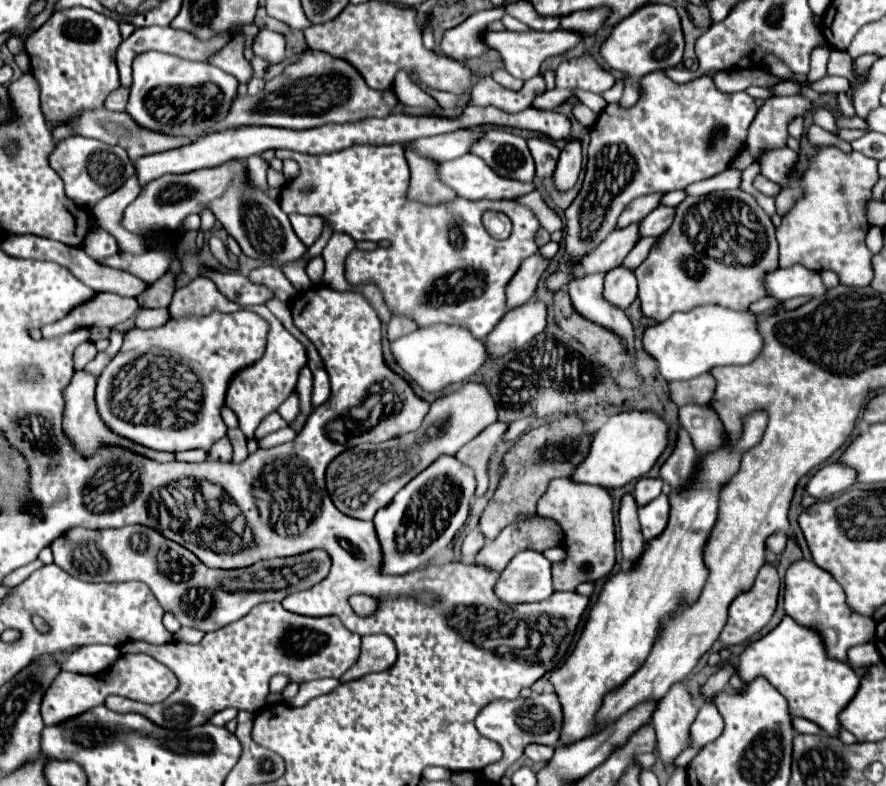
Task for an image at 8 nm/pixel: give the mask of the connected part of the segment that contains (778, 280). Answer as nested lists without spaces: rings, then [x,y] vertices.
[[[793,265],[789,269],[777,269],[765,277],[765,287],[775,299],[793,299],[799,295],[821,297],[825,285],[817,271],[809,271],[803,265]]]

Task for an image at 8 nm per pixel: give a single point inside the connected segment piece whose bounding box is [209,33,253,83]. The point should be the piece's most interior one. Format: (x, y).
(231, 59)

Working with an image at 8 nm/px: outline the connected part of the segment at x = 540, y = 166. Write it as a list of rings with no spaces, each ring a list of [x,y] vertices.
[[[529,139],[527,145],[529,145],[529,151],[537,165],[537,177],[545,179],[545,177],[553,175],[557,159],[559,159],[559,149],[547,139]]]

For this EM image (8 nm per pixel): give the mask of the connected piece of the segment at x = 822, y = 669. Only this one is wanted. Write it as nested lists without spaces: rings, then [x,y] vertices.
[[[791,617],[783,621],[765,637],[751,643],[739,657],[737,675],[743,683],[751,683],[757,677],[765,677],[789,705],[791,717],[803,717],[817,723],[825,735],[839,735],[839,713],[855,697],[861,677],[853,673],[851,665],[843,661],[829,661],[821,637],[803,625],[797,625]]]

